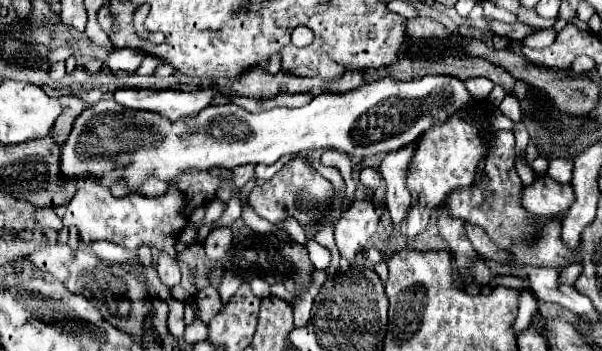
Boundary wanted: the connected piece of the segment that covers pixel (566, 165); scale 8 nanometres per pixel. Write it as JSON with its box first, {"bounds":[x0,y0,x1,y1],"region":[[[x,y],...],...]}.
{"bounds":[547,158,573,184],"region":[[[555,158],[549,162],[549,170],[547,174],[561,182],[561,184],[569,184],[571,182],[571,172],[573,172],[573,162],[571,160],[563,160],[563,158]]]}

